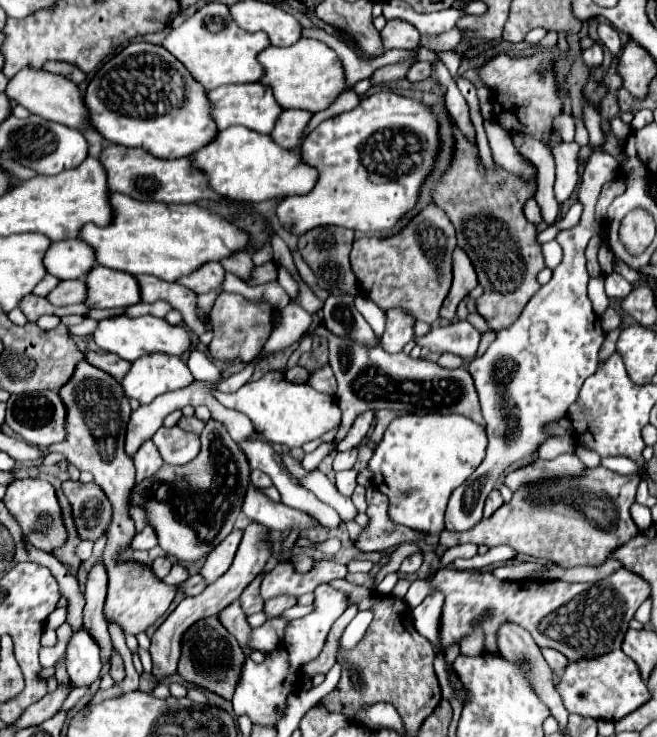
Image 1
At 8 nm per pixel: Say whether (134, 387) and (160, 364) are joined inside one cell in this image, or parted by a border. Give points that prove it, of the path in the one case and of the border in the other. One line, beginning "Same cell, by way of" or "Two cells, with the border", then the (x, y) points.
Same cell, by way of (135, 382), (152, 377), (153, 368)

